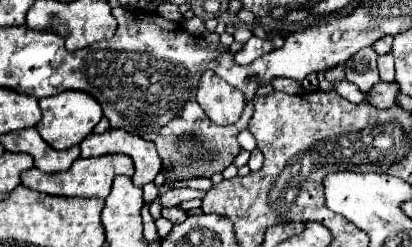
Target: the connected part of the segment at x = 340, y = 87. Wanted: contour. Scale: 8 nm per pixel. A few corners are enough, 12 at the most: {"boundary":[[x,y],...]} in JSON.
{"boundary":[[347,79],[343,83],[321,81],[319,89],[339,91],[341,97],[363,103],[367,93],[363,93],[355,83]]}

